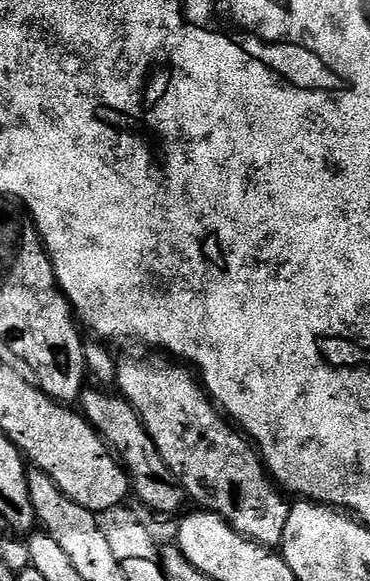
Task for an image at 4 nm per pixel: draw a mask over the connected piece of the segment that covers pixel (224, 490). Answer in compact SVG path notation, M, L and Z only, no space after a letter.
M163 354L147 355L151 356L127 356L124 360L122 358L118 361L117 392L124 400L131 403L133 410L137 410L137 414L141 418L145 430L149 430L149 438L153 438L153 446L157 446L161 458L165 458L165 466L169 466L169 470L173 470L177 482L181 482L181 486L194 503L195 500L199 503L196 505L198 505L200 509L217 513L217 515L220 516L230 528L237 530L237 534L249 538L254 544L272 550L278 549L283 542L285 522L289 518L291 504L288 503L288 501L283 501L283 499L285 499L284 493L280 491L275 481L271 479L266 466L263 464L263 458L260 456L258 448L247 439L246 435L244 435L244 433L240 431L240 429L236 427L228 417L223 415L220 409L216 408L215 403L211 401L207 391L203 389L202 383L197 379L196 373L192 371L190 367L184 366L182 363L176 362L174 359L168 358Z

